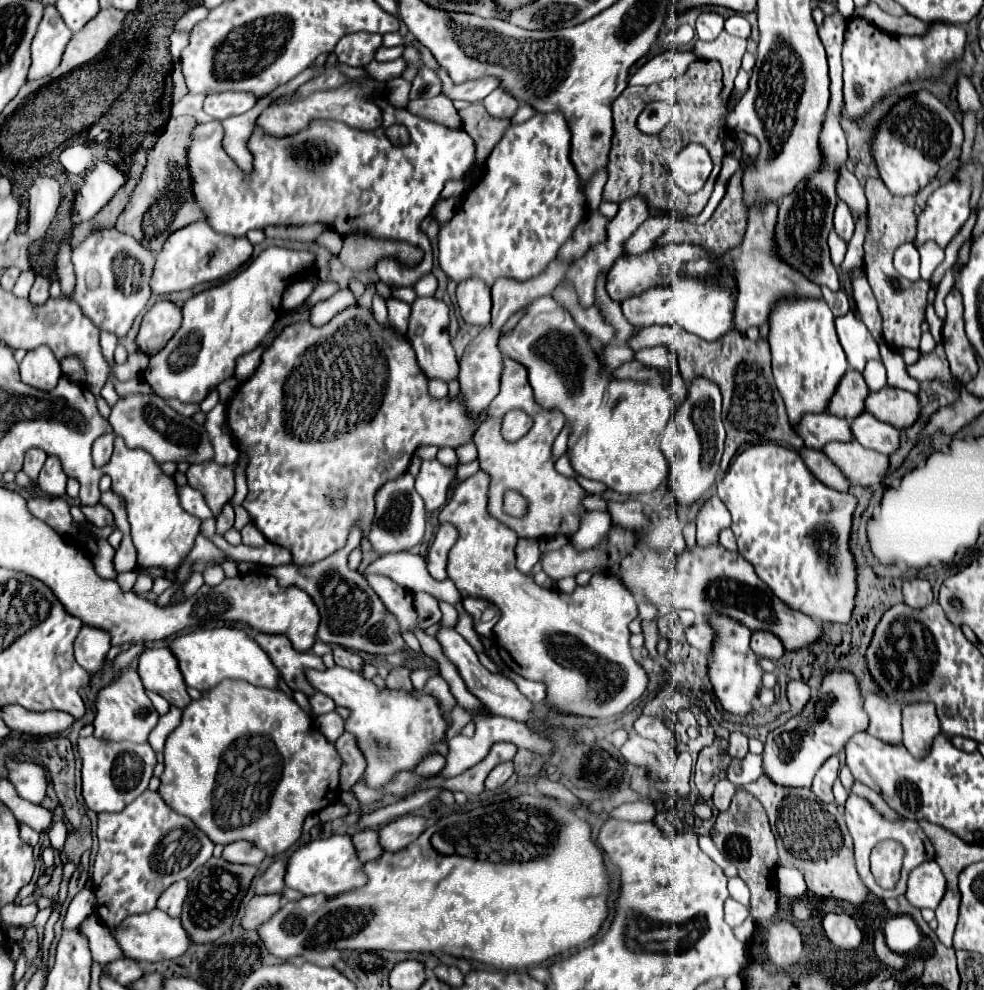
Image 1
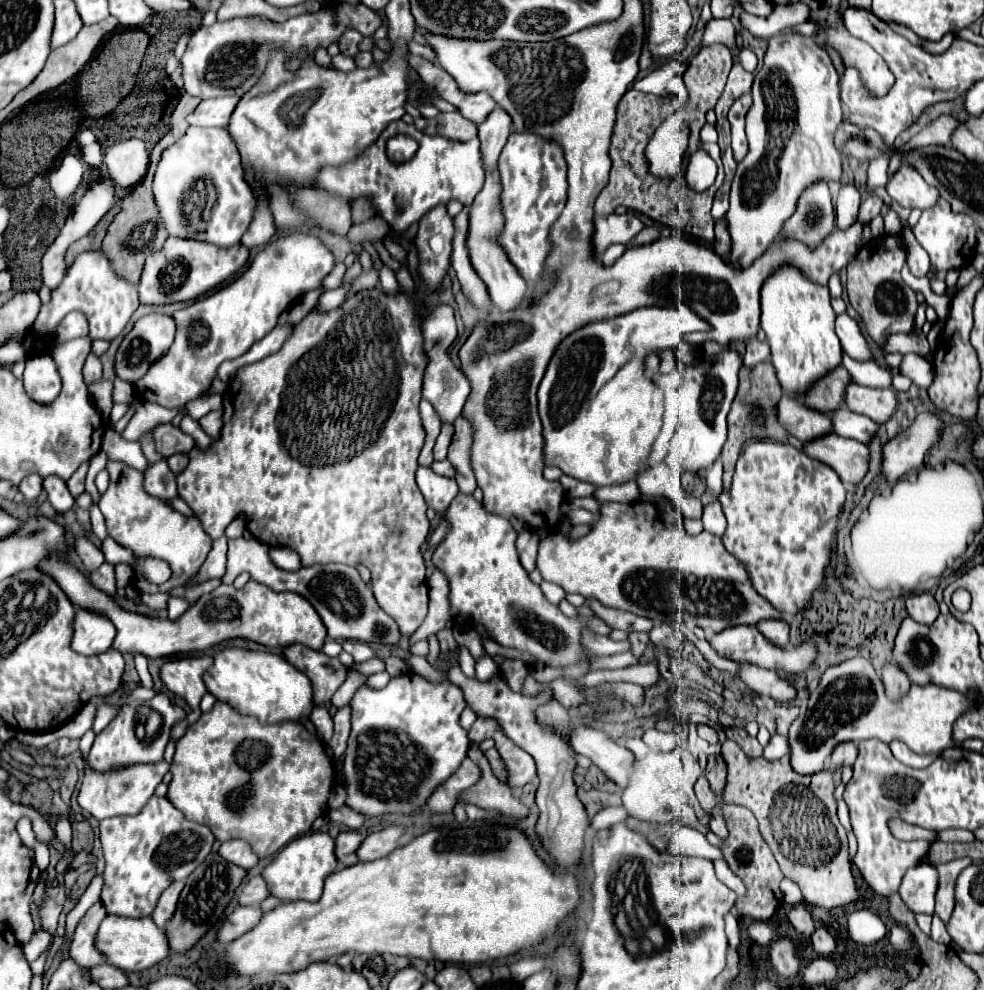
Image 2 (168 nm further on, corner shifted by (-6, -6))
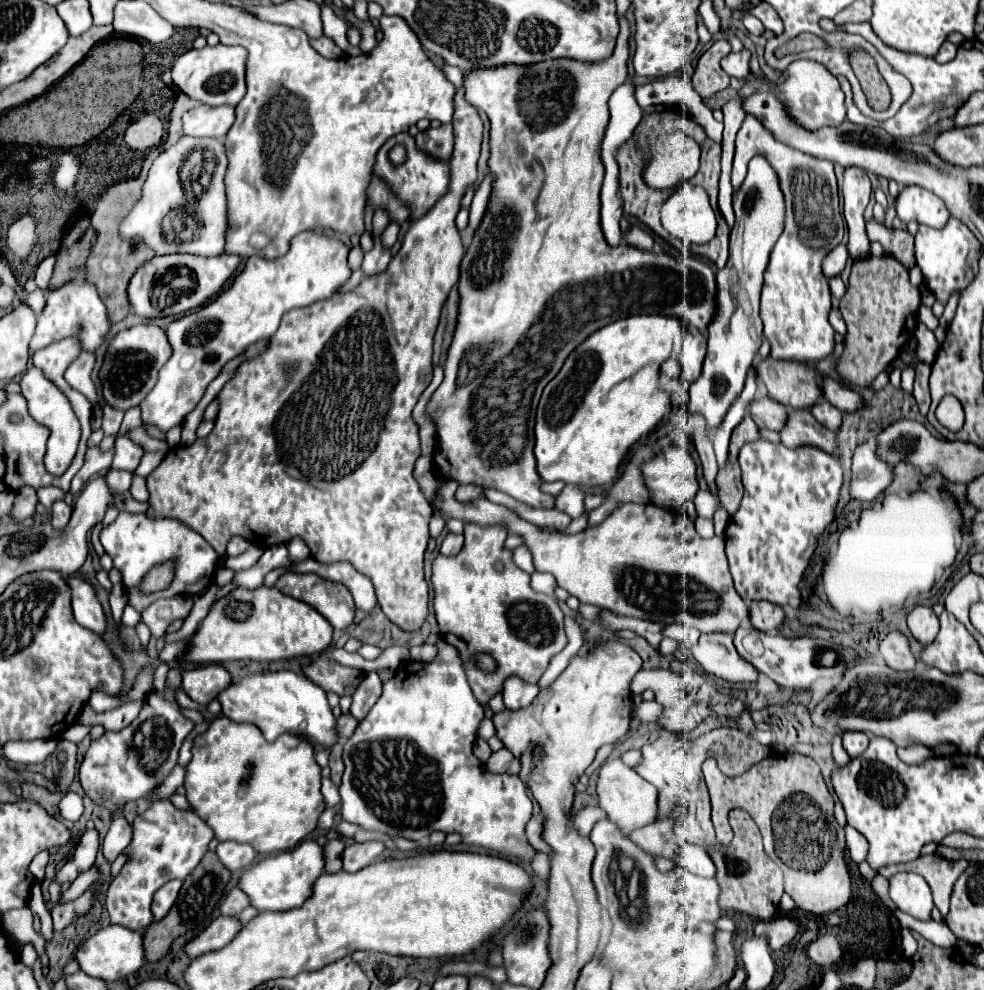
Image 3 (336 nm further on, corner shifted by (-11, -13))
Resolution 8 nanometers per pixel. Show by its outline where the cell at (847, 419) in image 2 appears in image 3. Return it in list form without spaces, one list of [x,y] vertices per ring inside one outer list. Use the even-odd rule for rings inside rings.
[[[822,399],[822,401],[818,401],[818,405],[814,405],[812,409],[810,409],[810,413],[824,425],[824,427],[828,427],[828,429],[832,429],[832,431],[840,431],[842,429],[842,411],[840,409],[836,409],[836,407],[832,407],[826,399]]]

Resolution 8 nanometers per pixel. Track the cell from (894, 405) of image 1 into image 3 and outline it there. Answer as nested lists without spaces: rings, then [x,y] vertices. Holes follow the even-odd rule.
[[[826,377],[822,383],[822,389],[824,389],[824,399],[828,399],[834,407],[838,407],[844,413],[856,413],[866,407],[864,397],[858,395],[856,391],[848,389],[842,381],[834,381],[834,379]]]

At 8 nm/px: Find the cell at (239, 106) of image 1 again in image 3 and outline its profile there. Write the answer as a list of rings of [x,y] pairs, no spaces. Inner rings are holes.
[[[200,105],[182,117],[184,133],[192,137],[216,137],[222,139],[236,119],[232,105]]]

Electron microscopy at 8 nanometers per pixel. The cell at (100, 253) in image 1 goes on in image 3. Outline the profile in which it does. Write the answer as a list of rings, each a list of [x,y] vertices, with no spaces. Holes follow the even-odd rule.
[[[74,279],[48,293],[46,307],[38,315],[38,325],[36,325],[36,333],[30,341],[30,351],[34,353],[38,349],[44,349],[64,337],[72,337],[72,335],[82,341],[86,351],[96,351],[106,341],[110,327],[112,327],[112,323],[108,317],[108,309],[96,291],[96,285],[88,283],[88,279]]]

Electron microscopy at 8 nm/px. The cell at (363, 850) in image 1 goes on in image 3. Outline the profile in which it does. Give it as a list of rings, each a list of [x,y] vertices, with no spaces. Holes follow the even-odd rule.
[[[332,839],[326,843],[324,853],[326,853],[326,873],[338,873],[342,869],[342,853],[346,849],[346,841],[342,839]]]

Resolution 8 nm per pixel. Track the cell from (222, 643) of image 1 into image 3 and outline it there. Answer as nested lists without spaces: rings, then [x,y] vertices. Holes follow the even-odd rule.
[[[268,671],[268,673],[248,673],[238,683],[230,683],[220,695],[222,715],[232,721],[256,723],[264,733],[266,741],[274,741],[282,733],[292,733],[302,739],[308,739],[312,745],[322,743],[332,747],[338,741],[336,735],[336,717],[326,701],[326,693],[308,677],[296,675],[294,671]]]

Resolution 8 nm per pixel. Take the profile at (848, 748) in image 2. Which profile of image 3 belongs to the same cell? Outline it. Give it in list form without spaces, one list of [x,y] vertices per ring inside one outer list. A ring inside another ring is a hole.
[[[844,733],[842,745],[844,745],[846,753],[848,753],[852,759],[856,759],[856,757],[860,757],[860,755],[864,753],[864,749],[868,747],[868,735],[864,735],[864,733]]]

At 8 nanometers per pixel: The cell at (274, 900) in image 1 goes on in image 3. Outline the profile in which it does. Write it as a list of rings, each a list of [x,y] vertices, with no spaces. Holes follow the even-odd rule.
[[[220,915],[216,921],[212,921],[196,939],[192,939],[184,951],[194,959],[194,957],[200,957],[204,953],[210,953],[210,951],[218,951],[222,947],[226,947],[234,937],[236,933],[240,933],[242,929],[242,921],[236,919],[236,917],[224,917]]]

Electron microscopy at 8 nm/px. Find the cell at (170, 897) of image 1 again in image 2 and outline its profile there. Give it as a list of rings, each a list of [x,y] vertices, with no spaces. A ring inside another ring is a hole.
[[[171,882],[171,886],[167,890],[163,890],[163,894],[159,896],[159,902],[157,902],[157,906],[155,906],[153,914],[151,914],[153,922],[159,928],[165,928],[165,924],[171,920],[181,890],[183,890],[183,882]]]

